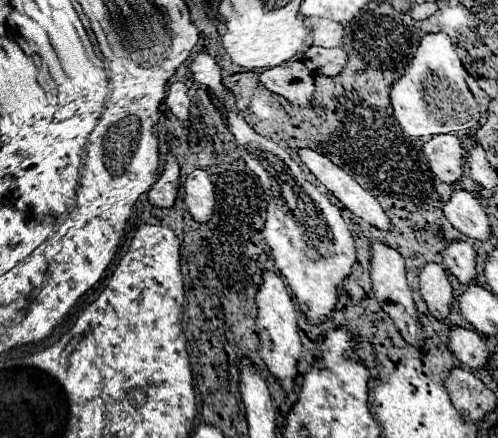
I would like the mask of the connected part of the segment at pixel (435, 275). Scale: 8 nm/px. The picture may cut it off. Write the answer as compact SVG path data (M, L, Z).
M427 262L419 272L419 292L427 302L427 308L437 318L447 318L453 302L451 284L447 280L447 272L443 266L435 262Z

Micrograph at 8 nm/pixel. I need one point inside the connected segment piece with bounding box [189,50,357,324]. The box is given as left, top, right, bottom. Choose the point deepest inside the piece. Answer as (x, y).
(312, 247)

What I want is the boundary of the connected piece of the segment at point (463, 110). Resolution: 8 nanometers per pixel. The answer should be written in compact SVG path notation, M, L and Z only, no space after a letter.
M443 32L425 34L417 46L413 62L405 74L393 82L389 92L393 116L401 124L403 132L415 138L429 138L435 134L455 134L475 128L481 120L481 112L465 76L467 70L463 68L449 36Z

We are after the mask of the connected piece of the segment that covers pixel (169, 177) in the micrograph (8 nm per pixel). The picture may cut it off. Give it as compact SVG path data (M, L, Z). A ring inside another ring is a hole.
M167 152L161 178L151 186L147 198L157 208L171 208L179 192L179 162L173 152Z

